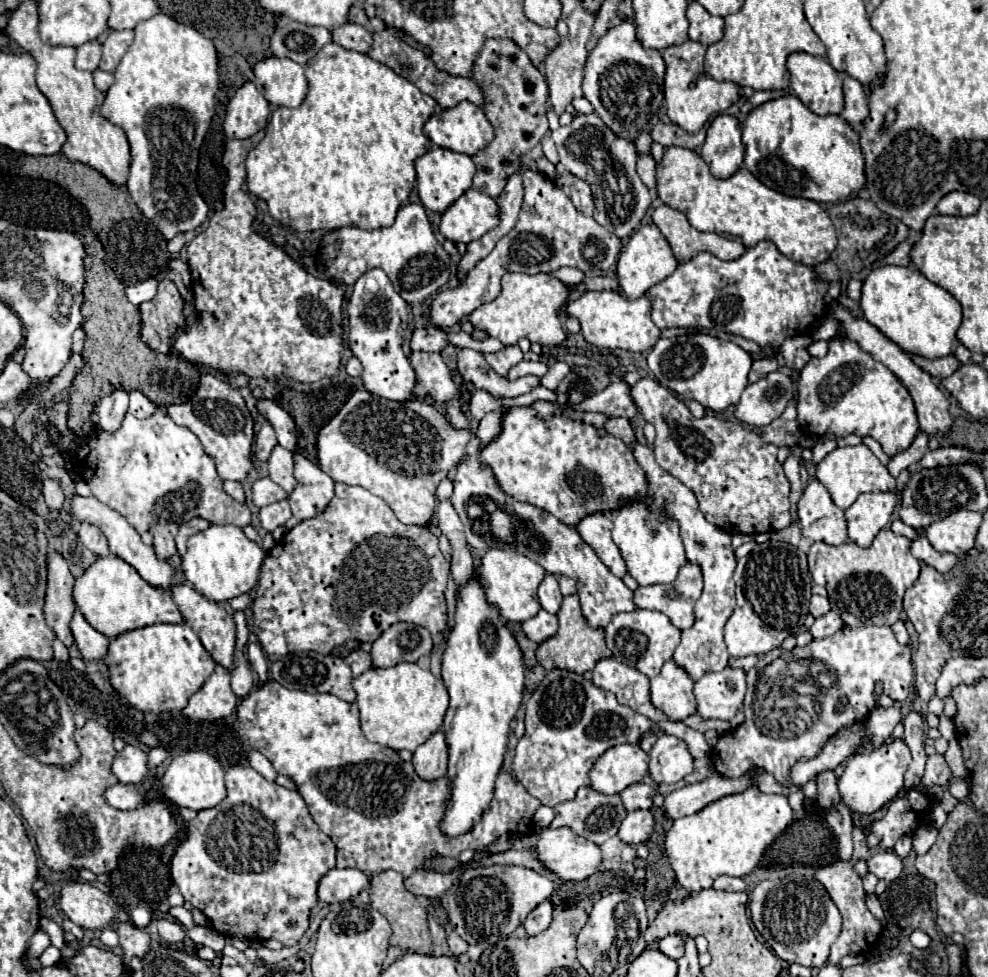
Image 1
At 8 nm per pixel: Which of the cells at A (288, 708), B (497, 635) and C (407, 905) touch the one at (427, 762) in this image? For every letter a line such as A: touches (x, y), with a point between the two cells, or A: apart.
A: touches (424, 779)
B: touches (447, 750)
C: apart

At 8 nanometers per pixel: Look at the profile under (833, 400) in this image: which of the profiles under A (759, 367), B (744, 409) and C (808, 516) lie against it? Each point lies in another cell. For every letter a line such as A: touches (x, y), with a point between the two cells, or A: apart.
A: apart
B: touches (796, 387)
C: apart

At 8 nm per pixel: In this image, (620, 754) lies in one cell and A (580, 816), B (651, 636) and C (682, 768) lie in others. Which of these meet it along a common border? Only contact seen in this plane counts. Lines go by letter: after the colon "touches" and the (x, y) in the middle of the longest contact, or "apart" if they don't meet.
A: touches (603, 793)
B: apart
C: touches (648, 763)

